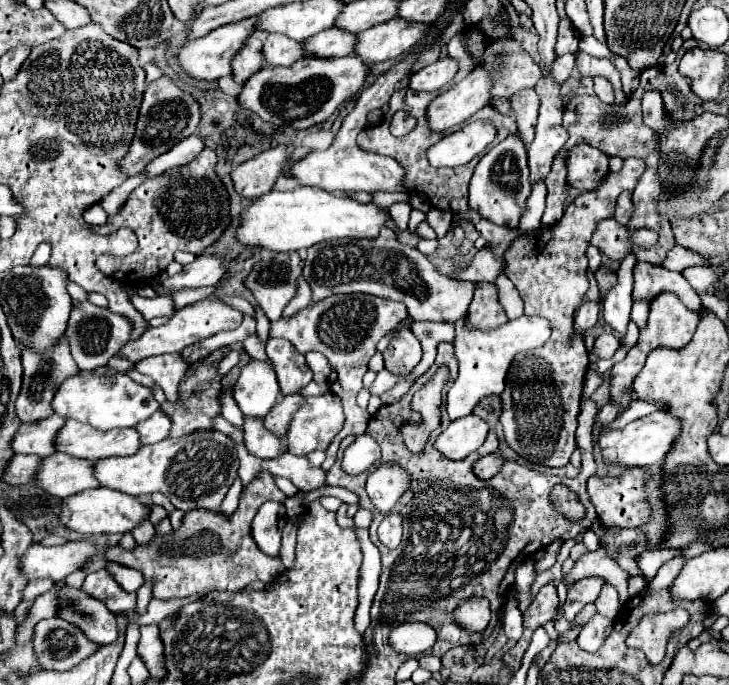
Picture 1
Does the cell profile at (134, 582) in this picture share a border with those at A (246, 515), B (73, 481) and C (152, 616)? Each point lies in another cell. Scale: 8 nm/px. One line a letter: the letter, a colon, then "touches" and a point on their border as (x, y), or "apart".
A: touches (130, 568)
B: apart
C: apart

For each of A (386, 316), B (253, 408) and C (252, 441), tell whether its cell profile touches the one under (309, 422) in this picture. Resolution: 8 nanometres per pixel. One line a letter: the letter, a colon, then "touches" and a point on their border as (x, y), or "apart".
A: touches (343, 415)
B: apart
C: touches (286, 444)

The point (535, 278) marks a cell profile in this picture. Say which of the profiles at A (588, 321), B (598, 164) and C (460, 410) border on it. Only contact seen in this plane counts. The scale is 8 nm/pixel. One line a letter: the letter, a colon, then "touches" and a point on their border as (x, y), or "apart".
A: touches (572, 321)
B: touches (596, 185)
C: touches (531, 348)

